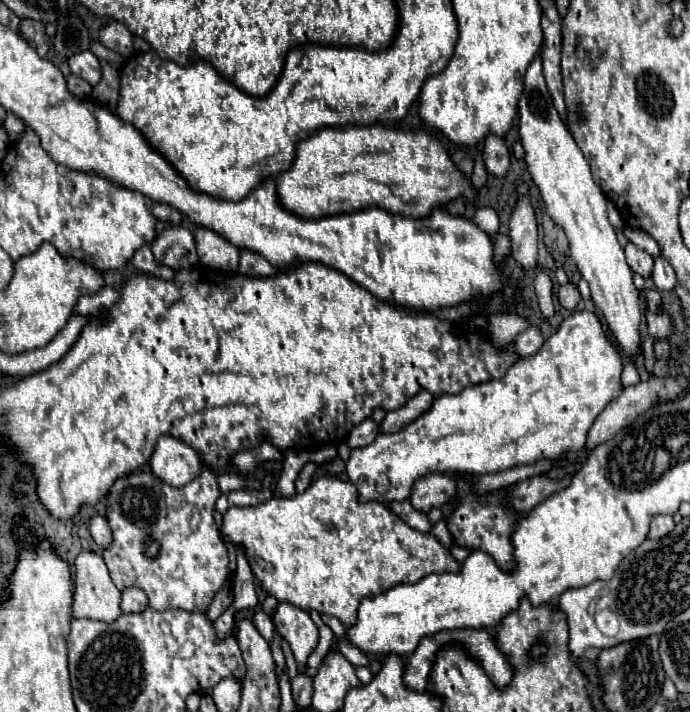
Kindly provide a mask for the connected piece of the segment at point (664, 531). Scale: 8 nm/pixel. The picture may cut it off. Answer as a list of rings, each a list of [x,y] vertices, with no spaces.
[[[656,515],[650,523],[650,539],[662,539],[664,535],[668,535],[674,529],[674,521],[670,515]]]

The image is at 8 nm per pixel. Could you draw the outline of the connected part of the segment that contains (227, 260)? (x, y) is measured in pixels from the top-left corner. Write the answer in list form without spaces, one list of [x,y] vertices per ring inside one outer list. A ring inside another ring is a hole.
[[[210,229],[196,231],[196,249],[200,263],[224,273],[236,273],[240,249]]]

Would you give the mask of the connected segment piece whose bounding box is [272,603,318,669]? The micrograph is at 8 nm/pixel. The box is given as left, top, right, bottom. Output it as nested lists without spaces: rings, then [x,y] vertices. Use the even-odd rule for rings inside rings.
[[[280,603],[276,615],[272,617],[280,635],[290,643],[294,657],[296,657],[297,669],[304,669],[306,659],[318,645],[318,627],[310,619],[306,611],[300,607],[294,607],[290,603]]]

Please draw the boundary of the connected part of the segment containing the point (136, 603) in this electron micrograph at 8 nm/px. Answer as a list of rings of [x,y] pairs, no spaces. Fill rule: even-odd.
[[[128,587],[122,591],[122,613],[140,613],[148,607],[148,597],[138,587]]]

